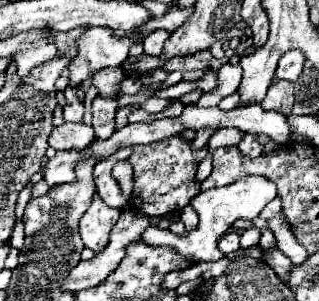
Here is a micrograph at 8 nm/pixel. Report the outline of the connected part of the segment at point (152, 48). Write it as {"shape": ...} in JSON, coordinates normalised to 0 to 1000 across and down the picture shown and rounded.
{"shape":[[[511,96],[467,110],[467,116],[448,130],[455,176],[461,176],[461,183],[480,183],[480,189],[486,189],[486,183],[505,183],[505,176],[511,176],[511,143],[524,136],[524,123],[530,123],[530,110],[511,103]]]}

